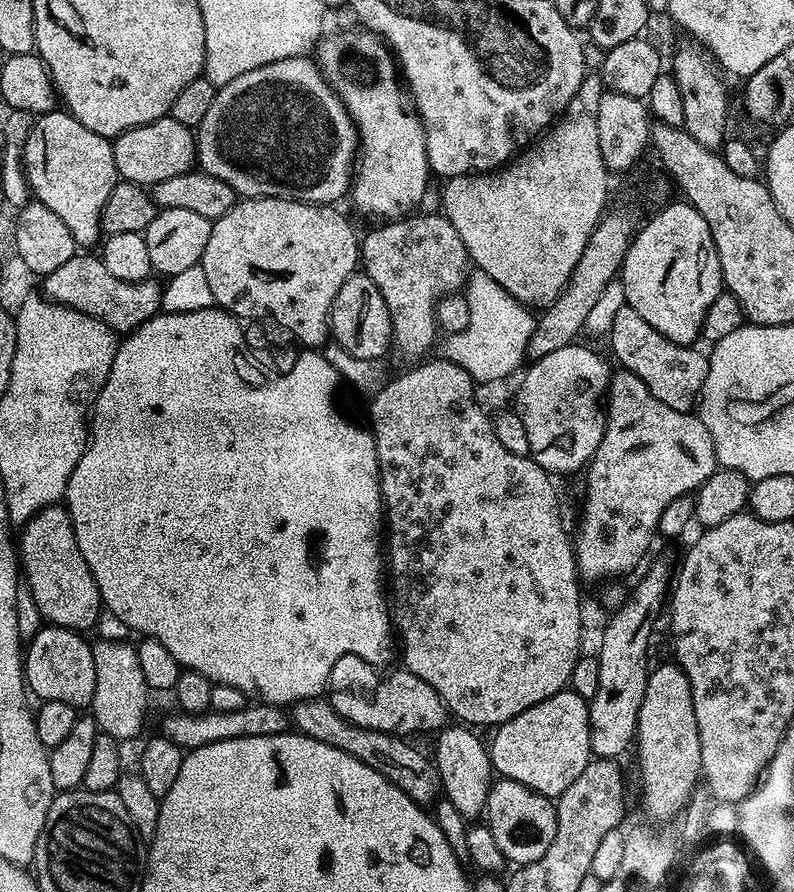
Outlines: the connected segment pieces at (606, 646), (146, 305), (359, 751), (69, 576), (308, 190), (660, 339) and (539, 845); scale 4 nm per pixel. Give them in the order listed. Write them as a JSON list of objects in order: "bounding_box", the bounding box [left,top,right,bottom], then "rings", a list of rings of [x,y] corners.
[{"bounding_box":[588,564,670,760],"rings":[[[656,564],[630,591],[625,595],[624,603],[611,613],[612,621],[604,628],[604,637],[600,640],[598,655],[598,694],[588,705],[590,718],[590,746],[593,757],[601,760],[616,760],[624,751],[633,747],[636,739],[636,723],[642,706],[642,698],[646,694],[646,682],[650,671],[648,664],[648,643],[652,640],[652,623],[660,612],[660,607],[665,607],[666,597],[670,592],[670,572],[664,564]]]},{"bounding_box":[43,254,161,334],"rings":[[[77,254],[70,262],[58,266],[50,275],[43,277],[43,295],[55,304],[78,310],[90,318],[98,318],[117,334],[127,334],[132,329],[142,326],[151,316],[161,311],[161,285],[149,278],[138,282],[122,282],[122,278],[114,278],[110,270],[106,270],[103,259],[99,255],[83,256]]]},{"bounding_box":[290,698,441,806],"rings":[[[324,698],[298,700],[290,708],[290,724],[301,736],[309,736],[318,742],[326,742],[326,746],[334,746],[373,768],[382,774],[398,790],[402,790],[408,797],[421,806],[435,805],[441,795],[440,775],[435,763],[428,760],[407,739],[391,736],[385,732],[366,729],[352,721],[338,715],[332,704]]]},{"bounding_box":[18,504,102,629],"rings":[[[51,504],[49,508],[43,508],[23,525],[21,532],[24,533],[18,536],[18,560],[41,617],[59,628],[91,629],[102,611],[100,591],[94,574],[90,574],[90,566],[86,566],[86,558],[82,558],[82,550],[78,550],[67,507]]]},{"bounding_box":[195,55,358,205],"rings":[[[307,55],[294,58],[282,58],[278,62],[270,62],[266,66],[258,66],[258,70],[246,70],[246,74],[238,74],[234,82],[222,84],[217,87],[214,102],[210,102],[210,111],[206,118],[202,118],[200,127],[195,129],[196,138],[196,164],[199,171],[210,174],[214,178],[222,178],[226,186],[230,186],[241,197],[259,198],[262,196],[279,196],[282,200],[301,200],[304,204],[335,205],[335,200],[340,200],[349,195],[350,185],[354,175],[354,161],[358,156],[358,133],[352,116],[344,108],[343,102],[336,91],[324,81],[324,76],[316,64],[315,59]]]},{"bounding_box":[612,306,708,412],"rings":[[[621,306],[612,316],[612,352],[620,359],[619,367],[632,372],[658,398],[666,402],[670,410],[692,412],[697,407],[700,391],[704,388],[708,373],[708,356],[699,352],[699,347],[670,342],[650,322],[638,315],[638,310]]]},{"bounding_box":[484,778,558,865],"rings":[[[500,778],[493,783],[484,811],[490,834],[494,834],[494,842],[498,842],[498,850],[502,850],[509,865],[538,862],[538,858],[546,854],[550,842],[554,842],[554,830],[558,830],[556,805],[541,792],[530,790],[513,780]]]}]

